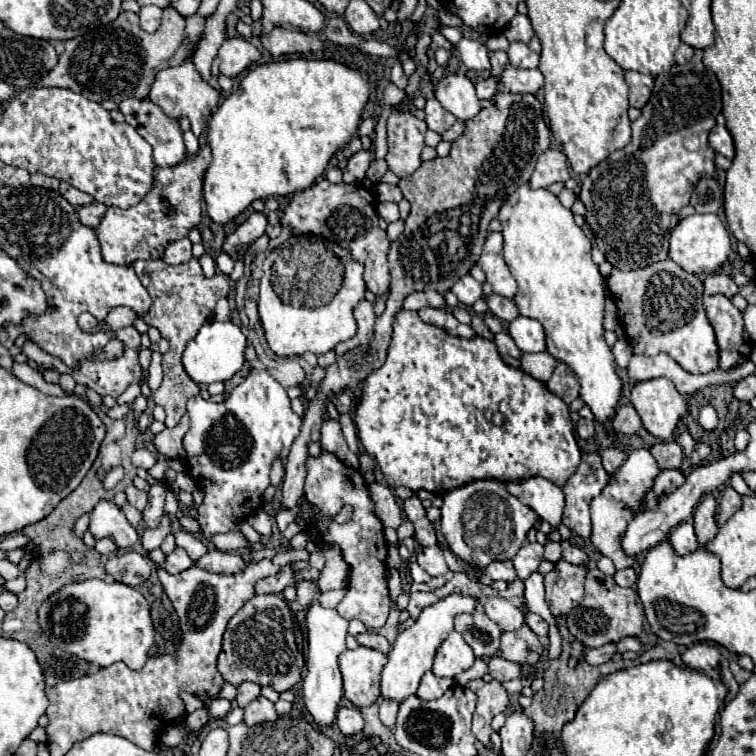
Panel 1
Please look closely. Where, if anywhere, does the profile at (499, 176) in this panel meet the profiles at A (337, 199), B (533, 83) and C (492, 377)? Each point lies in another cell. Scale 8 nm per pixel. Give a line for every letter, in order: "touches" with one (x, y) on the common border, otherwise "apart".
A: touches (389, 268)
B: touches (517, 93)
C: touches (386, 351)

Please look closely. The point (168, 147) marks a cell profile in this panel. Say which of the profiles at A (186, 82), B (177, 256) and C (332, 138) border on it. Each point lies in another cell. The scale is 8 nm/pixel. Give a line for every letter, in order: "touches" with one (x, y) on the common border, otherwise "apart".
A: touches (162, 109)
B: apart
C: apart

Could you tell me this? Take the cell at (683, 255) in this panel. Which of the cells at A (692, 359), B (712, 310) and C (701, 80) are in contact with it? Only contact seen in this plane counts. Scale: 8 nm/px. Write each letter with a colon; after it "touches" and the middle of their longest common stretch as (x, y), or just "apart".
A: touches (684, 269)
B: apart
C: touches (668, 238)

